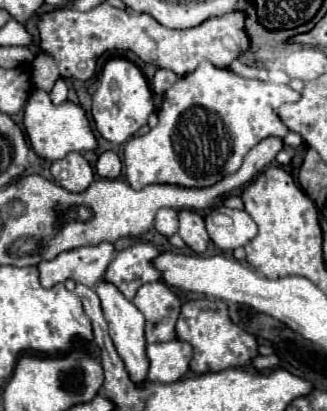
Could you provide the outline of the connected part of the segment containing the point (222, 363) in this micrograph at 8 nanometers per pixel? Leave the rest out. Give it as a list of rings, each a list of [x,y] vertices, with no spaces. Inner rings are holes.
[[[205,297],[185,301],[181,305],[175,331],[179,341],[187,341],[193,347],[193,359],[189,369],[199,375],[211,371],[223,371],[231,367],[249,367],[253,359],[259,355],[257,339],[229,319],[223,301],[211,301]]]

